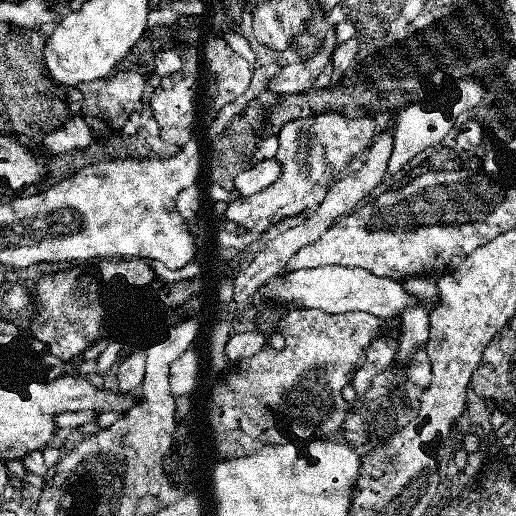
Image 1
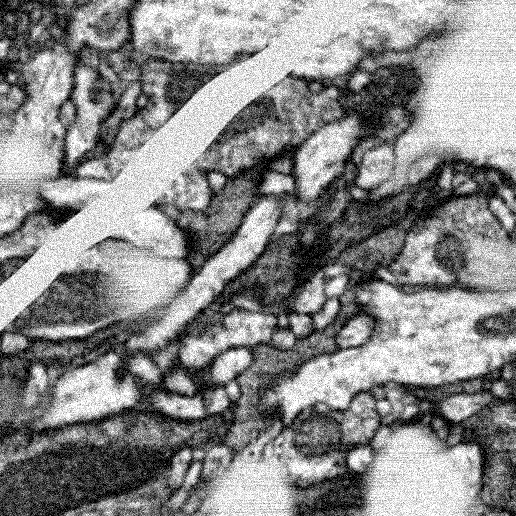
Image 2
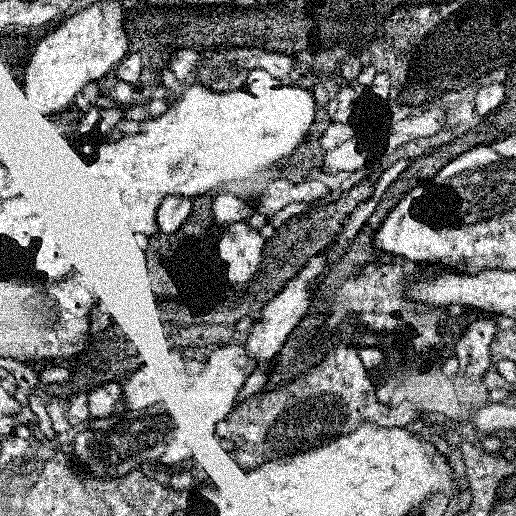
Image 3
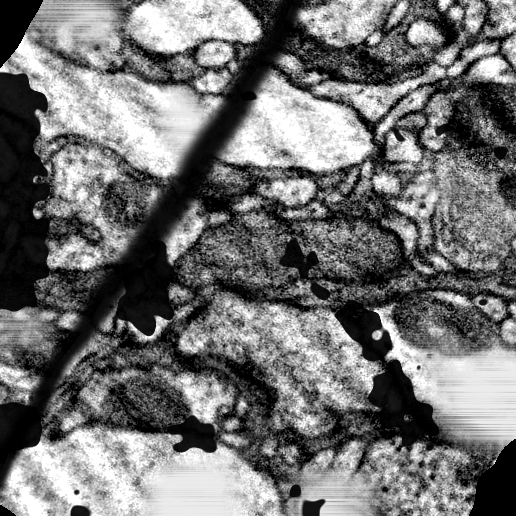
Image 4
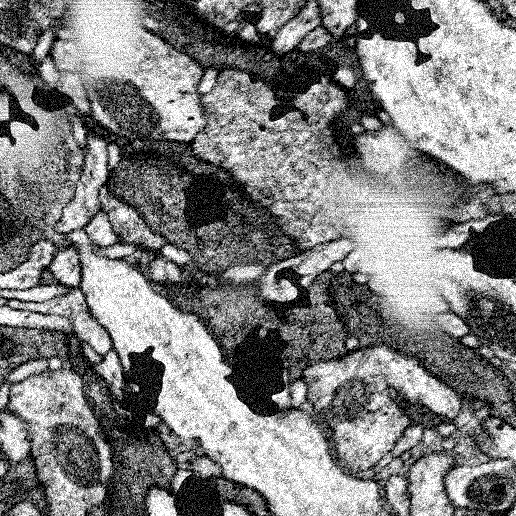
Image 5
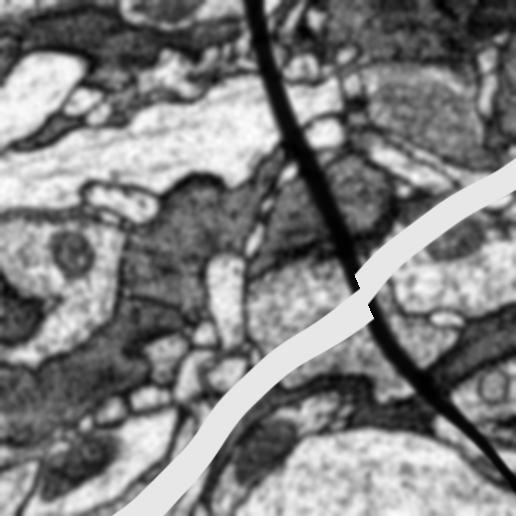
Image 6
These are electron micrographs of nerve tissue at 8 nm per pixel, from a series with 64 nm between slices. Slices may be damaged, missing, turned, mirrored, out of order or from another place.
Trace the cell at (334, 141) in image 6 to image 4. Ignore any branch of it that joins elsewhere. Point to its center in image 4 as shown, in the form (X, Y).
(388, 185)

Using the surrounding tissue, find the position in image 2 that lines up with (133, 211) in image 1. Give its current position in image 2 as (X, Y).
(416, 332)

